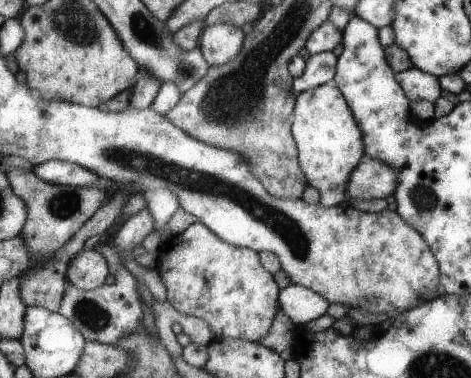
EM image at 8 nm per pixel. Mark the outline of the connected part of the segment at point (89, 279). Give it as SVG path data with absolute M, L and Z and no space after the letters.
M92 248L75 253L74 258L70 260L67 276L69 284L88 291L103 285L107 274L107 264L103 256Z

